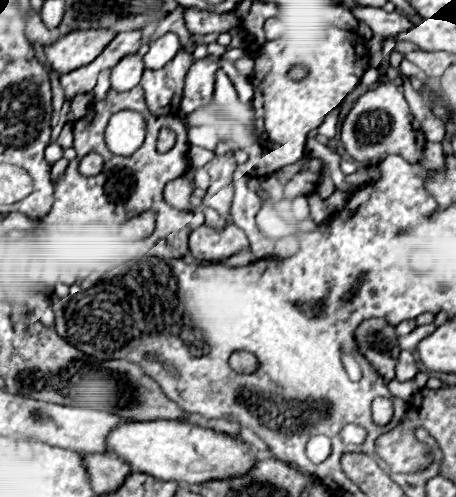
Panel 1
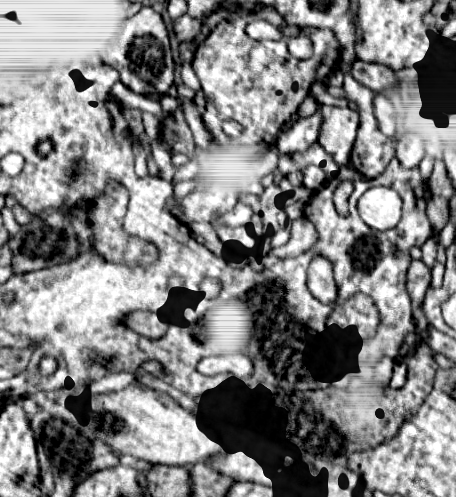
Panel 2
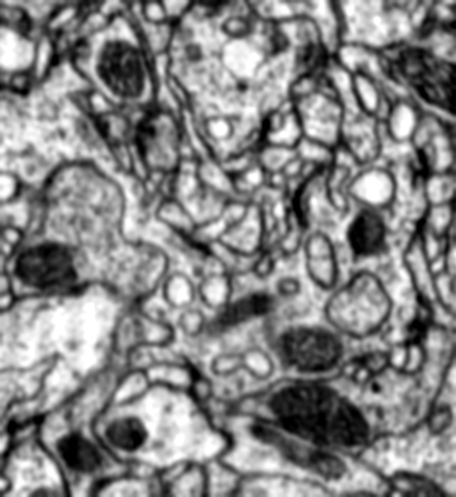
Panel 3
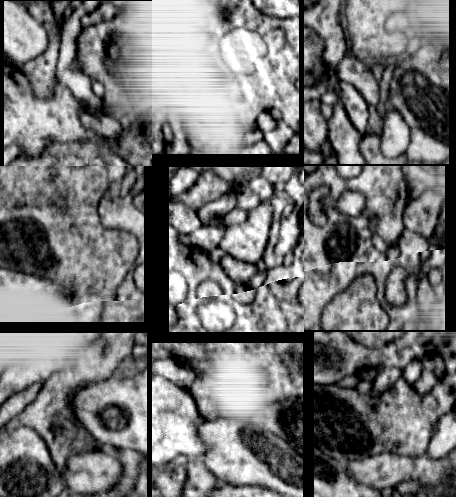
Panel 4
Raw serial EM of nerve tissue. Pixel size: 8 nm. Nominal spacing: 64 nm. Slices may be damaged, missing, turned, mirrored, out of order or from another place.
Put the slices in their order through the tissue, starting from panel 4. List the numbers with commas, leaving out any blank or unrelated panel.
4, 3, 2, 1

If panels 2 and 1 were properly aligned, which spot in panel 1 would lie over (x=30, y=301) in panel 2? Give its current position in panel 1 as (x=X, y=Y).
(x=362, y=399)

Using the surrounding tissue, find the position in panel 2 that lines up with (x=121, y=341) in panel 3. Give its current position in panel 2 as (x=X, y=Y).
(x=111, y=328)

